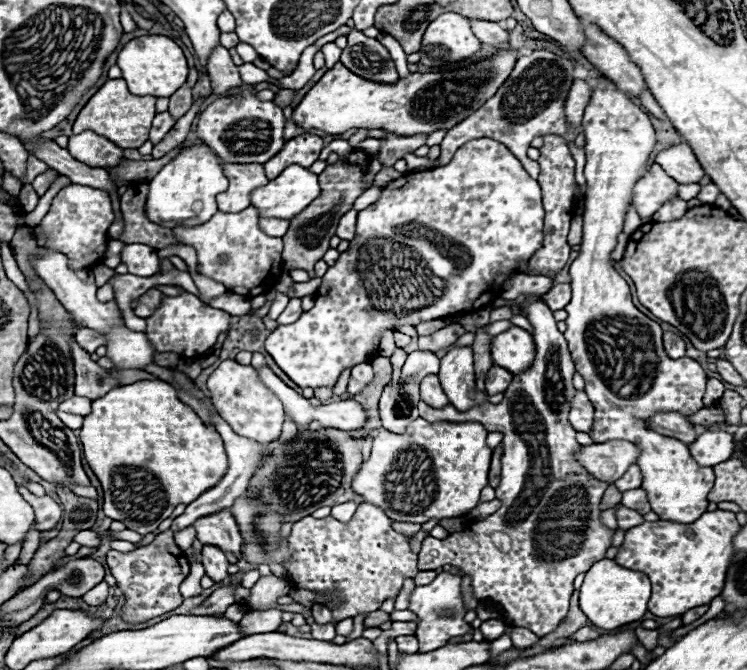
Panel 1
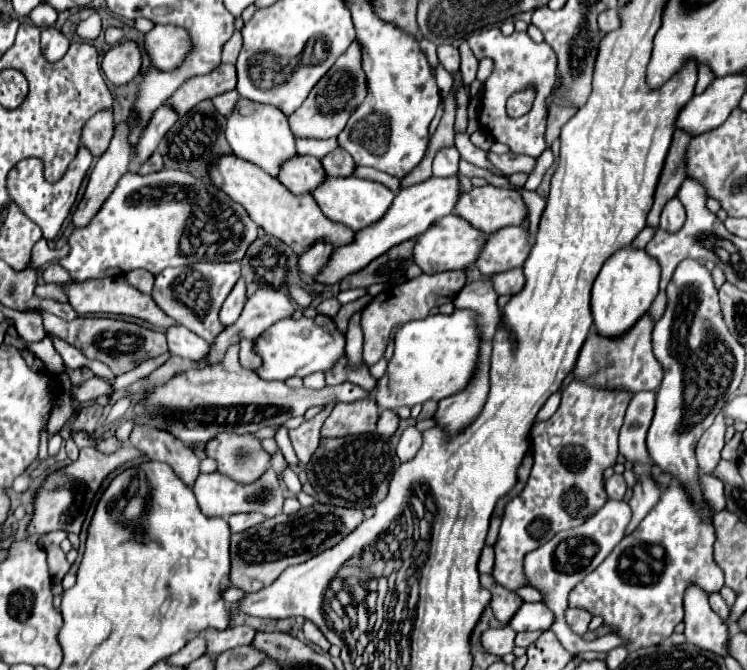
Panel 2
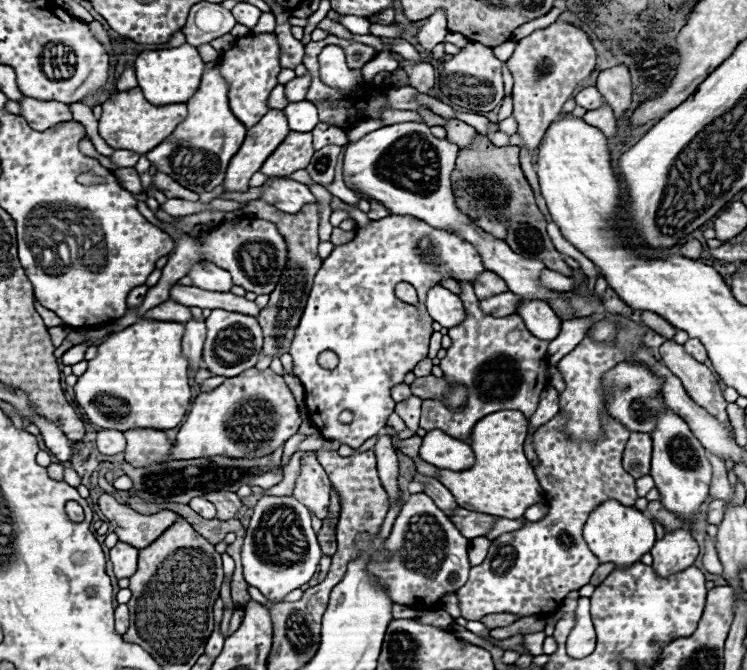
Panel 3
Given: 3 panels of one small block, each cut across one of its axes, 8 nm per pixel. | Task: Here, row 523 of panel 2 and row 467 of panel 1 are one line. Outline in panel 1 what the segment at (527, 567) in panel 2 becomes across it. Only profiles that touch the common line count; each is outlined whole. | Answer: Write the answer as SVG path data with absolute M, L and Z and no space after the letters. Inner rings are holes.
M612 440L592 446L582 446L576 454L580 466L584 466L594 478L602 482L616 482L624 476L630 464L636 464L640 448L632 442Z

